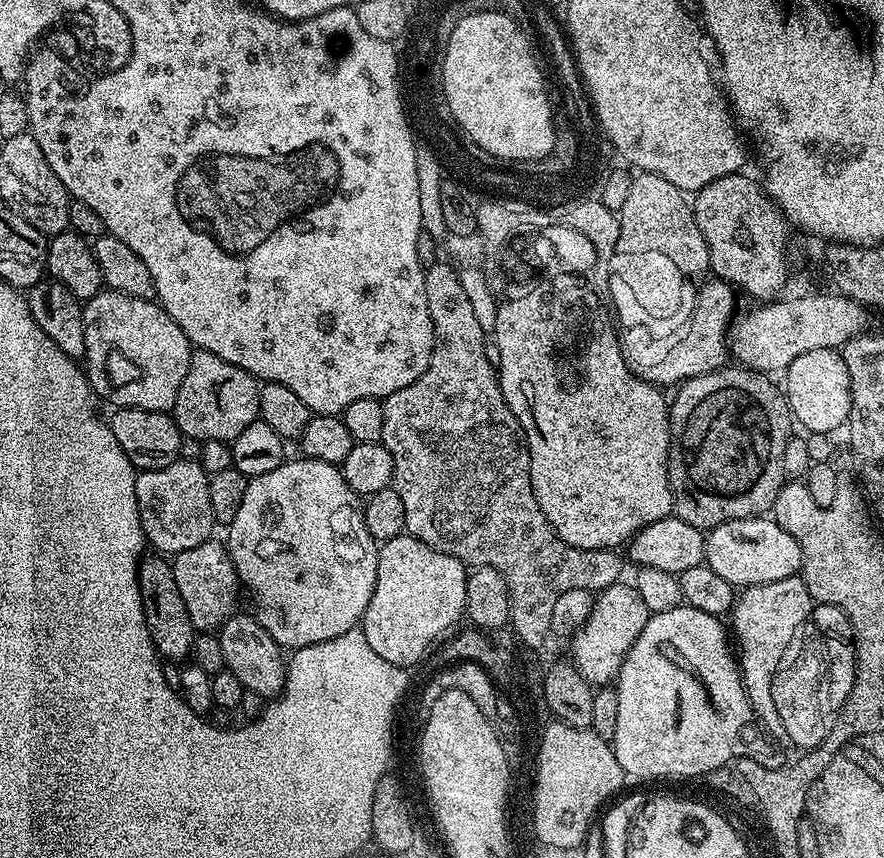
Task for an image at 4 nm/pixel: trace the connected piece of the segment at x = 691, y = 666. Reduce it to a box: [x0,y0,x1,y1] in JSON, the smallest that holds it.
[610,606,786,780]

